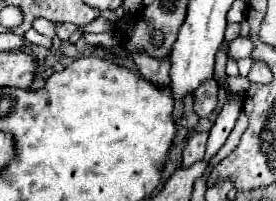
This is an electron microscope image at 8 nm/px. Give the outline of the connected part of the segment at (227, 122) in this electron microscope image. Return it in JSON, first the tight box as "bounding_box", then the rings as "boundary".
{"bounding_box":[204,94,242,160],"boundary":[[[232,94],[232,100],[228,100],[228,104],[224,104],[214,126],[210,128],[210,138],[208,138],[208,148],[206,148],[204,160],[212,160],[216,156],[216,152],[224,146],[226,138],[230,136],[230,132],[236,124],[240,110],[242,110],[242,104],[238,104],[238,94]]]}

